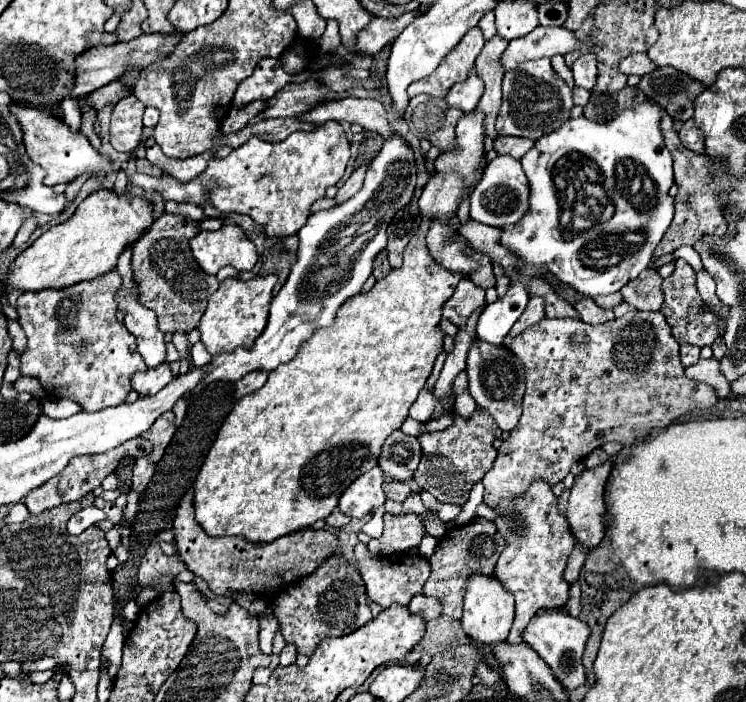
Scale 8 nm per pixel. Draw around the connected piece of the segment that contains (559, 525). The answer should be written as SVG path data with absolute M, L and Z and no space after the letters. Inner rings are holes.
M533 480L519 498L511 496L511 500L507 498L499 506L491 508L497 514L493 524L507 542L495 566L495 576L509 588L517 608L507 642L521 642L521 632L535 610L543 606L561 608L569 596L569 584L563 580L563 570L575 540L555 502L557 498L551 492L551 486L545 480Z

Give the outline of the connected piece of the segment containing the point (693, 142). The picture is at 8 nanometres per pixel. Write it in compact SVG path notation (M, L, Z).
M693 120L683 122L681 130L679 130L679 138L685 144L685 148L697 152L697 154L705 154L705 144L703 144L703 134L695 128Z

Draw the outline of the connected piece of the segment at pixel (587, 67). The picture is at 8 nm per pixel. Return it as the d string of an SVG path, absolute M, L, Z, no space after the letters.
M589 52L589 54L583 54L579 56L573 66L573 78L575 78L575 86L581 86L585 90L591 90L595 80L597 80L597 60L595 60L595 54Z

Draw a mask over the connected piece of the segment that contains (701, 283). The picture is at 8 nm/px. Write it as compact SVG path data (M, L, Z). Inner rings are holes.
M703 268L697 270L697 288L699 288L701 298L703 298L703 300L705 300L721 318L725 318L729 308L727 308L723 302L717 300L717 296L715 296L715 282L711 280L711 276L709 276Z

